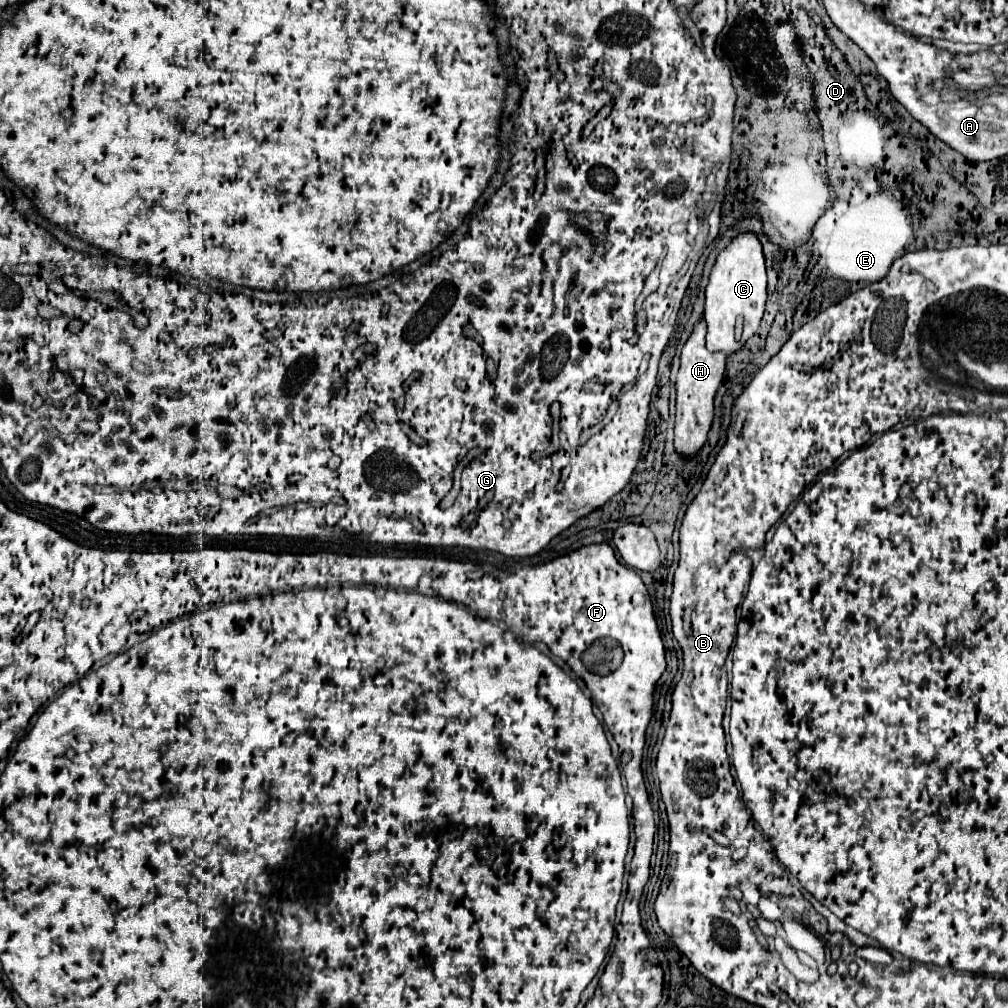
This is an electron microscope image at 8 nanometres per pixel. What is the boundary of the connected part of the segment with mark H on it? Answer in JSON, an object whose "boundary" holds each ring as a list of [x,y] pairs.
{"boundary":[[[704,317],[694,325],[688,341],[682,347],[680,355],[680,371],[676,377],[676,451],[692,457],[698,453],[698,449],[706,443],[706,433],[712,425],[712,415],[714,415],[714,395],[716,389],[722,383],[724,377],[724,365],[726,365],[726,355],[724,353],[712,353],[704,345],[706,337],[706,325]]]}

